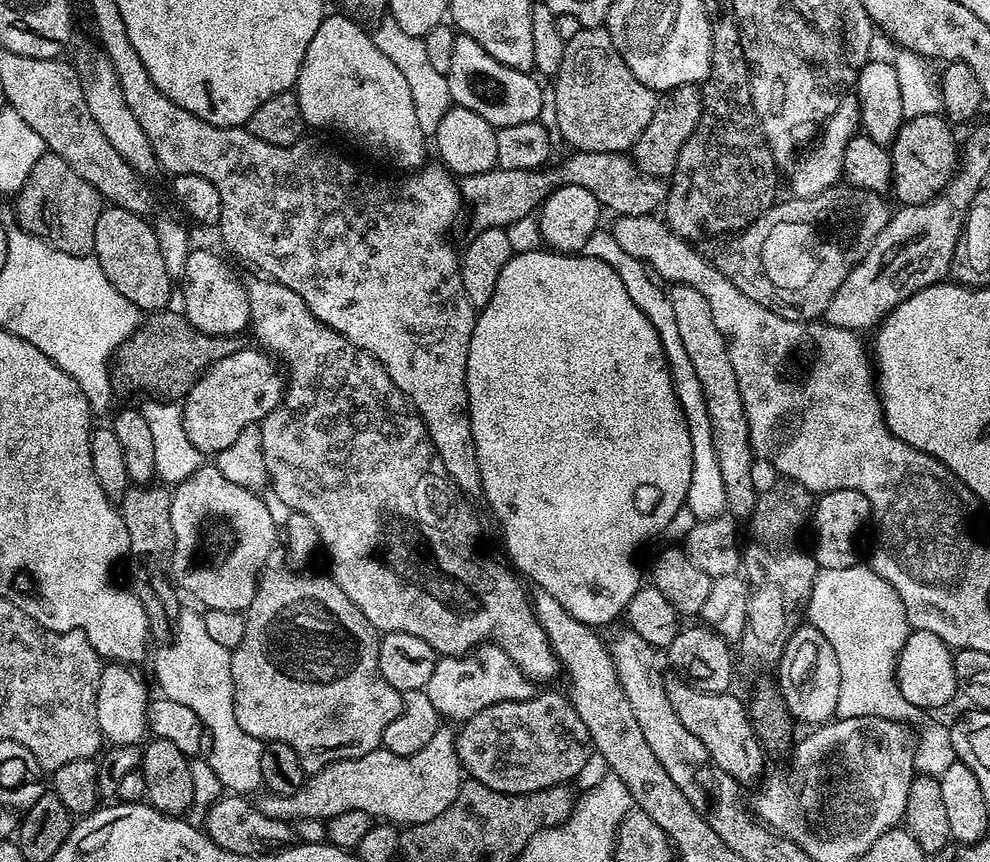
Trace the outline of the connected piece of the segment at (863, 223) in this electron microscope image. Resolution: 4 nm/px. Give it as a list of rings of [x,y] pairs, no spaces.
[[[844,182],[830,190],[822,190],[822,194],[814,198],[787,199],[773,204],[749,228],[724,242],[729,244],[717,250],[714,263],[721,274],[730,278],[746,298],[758,302],[758,306],[766,306],[766,310],[787,320],[816,322],[827,313],[846,274],[850,274],[856,263],[872,249],[872,243],[880,237],[882,230],[886,230],[890,207],[881,193],[854,188]]]

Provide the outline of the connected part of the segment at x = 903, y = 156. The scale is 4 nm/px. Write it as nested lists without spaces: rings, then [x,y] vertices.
[[[925,114],[905,119],[896,131],[890,151],[892,154],[892,186],[901,205],[925,204],[933,200],[947,186],[958,167],[958,136],[952,133],[953,125],[943,115]]]

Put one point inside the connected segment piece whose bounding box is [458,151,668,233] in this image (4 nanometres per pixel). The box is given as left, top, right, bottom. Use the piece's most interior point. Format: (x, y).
(496, 199)

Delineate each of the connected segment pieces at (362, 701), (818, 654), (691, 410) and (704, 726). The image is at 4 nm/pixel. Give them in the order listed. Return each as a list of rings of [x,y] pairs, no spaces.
[[[327,575],[324,576],[284,576],[281,580],[261,579],[256,585],[256,593],[250,602],[250,606],[244,612],[246,630],[242,634],[242,642],[231,649],[232,661],[230,662],[230,674],[232,675],[232,689],[234,690],[234,718],[238,718],[238,726],[248,736],[253,736],[262,741],[286,742],[294,754],[302,762],[305,773],[311,774],[328,764],[339,760],[356,760],[362,754],[370,754],[375,748],[381,747],[384,739],[384,731],[394,718],[402,710],[404,697],[386,678],[382,678],[378,666],[378,650],[380,649],[381,633],[376,627],[342,594],[342,590]]]
[[[804,622],[786,642],[778,665],[779,692],[793,721],[805,720],[808,726],[827,724],[837,715],[840,707],[840,671],[834,646],[822,638],[818,629]]]
[[[598,230],[594,234],[590,234],[583,255],[606,262],[614,270],[614,274],[618,274],[618,278],[622,278],[622,286],[626,286],[626,294],[630,294],[634,306],[638,306],[638,310],[642,310],[642,314],[646,314],[646,318],[650,318],[650,322],[662,342],[662,350],[666,354],[668,369],[672,375],[672,384],[676,388],[680,409],[684,411],[684,417],[690,430],[690,442],[694,450],[694,466],[690,474],[690,490],[686,508],[687,511],[690,510],[696,515],[697,521],[713,520],[715,516],[721,515],[725,511],[726,486],[722,484],[722,470],[718,470],[718,458],[712,445],[712,427],[708,421],[708,410],[702,394],[702,386],[690,366],[690,357],[686,354],[686,346],[682,346],[682,338],[678,335],[678,322],[674,322],[674,306],[670,306],[668,293],[663,287],[659,288],[661,285],[654,279],[653,273],[649,271],[644,261],[626,254],[626,250],[622,250],[622,246],[618,246],[611,231]]]
[[[669,683],[668,697],[674,706],[674,714],[706,746],[710,758],[724,772],[725,777],[737,780],[740,784],[750,784],[758,776],[763,777],[766,772],[764,760],[766,753],[752,732],[752,724],[749,720],[748,709],[745,701],[732,696],[731,691],[726,692],[703,692],[692,687],[691,683]]]

